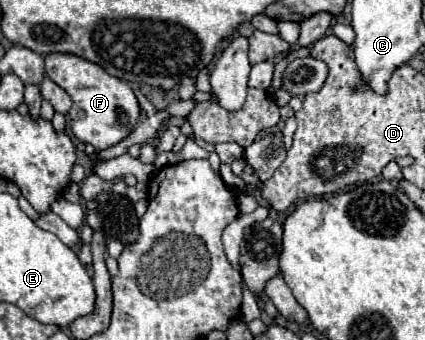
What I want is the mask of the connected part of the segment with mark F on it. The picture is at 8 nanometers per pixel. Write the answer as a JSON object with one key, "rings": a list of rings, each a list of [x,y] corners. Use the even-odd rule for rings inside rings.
{"rings":[[[53,52],[45,56],[45,74],[63,90],[67,90],[73,100],[73,106],[67,114],[71,134],[85,144],[93,144],[97,152],[121,142],[135,128],[139,102],[133,90],[127,82],[109,76],[101,66],[95,66],[93,62],[87,62],[75,54]]]}

